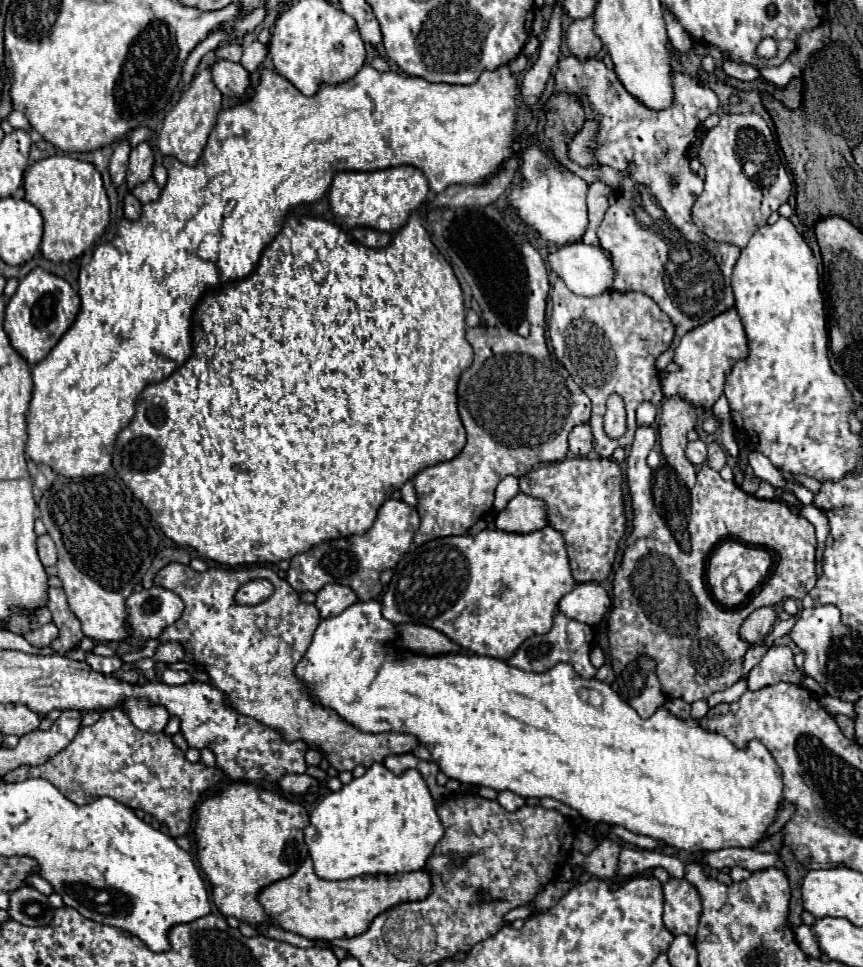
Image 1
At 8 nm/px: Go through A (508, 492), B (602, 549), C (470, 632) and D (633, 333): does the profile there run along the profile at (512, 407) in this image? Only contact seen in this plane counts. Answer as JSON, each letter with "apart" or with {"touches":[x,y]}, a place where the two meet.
{"A":{"touches":[497,485]},"B":{"touches":[543,463]},"C":{"touches":[437,537]},"D":{"touches":[576,383]}}

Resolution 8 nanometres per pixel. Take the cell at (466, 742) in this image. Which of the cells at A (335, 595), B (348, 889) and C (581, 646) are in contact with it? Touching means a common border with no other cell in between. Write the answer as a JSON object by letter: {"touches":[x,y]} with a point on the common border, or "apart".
{"A":{"touches":[340,612]},"B":"apart","C":{"touches":[549,669]}}

